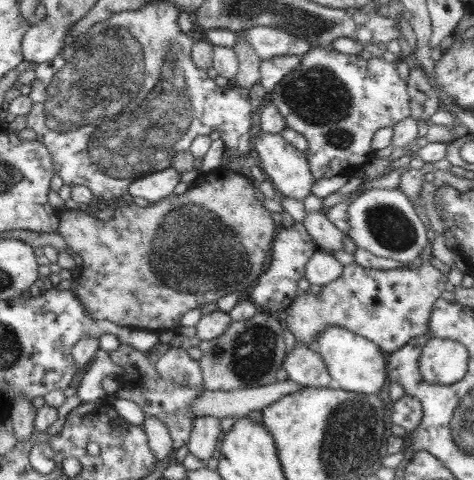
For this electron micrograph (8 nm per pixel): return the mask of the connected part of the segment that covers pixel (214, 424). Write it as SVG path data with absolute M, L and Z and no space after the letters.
M200 416L192 422L189 453L203 462L212 458L217 442L221 439L221 420L213 416Z

